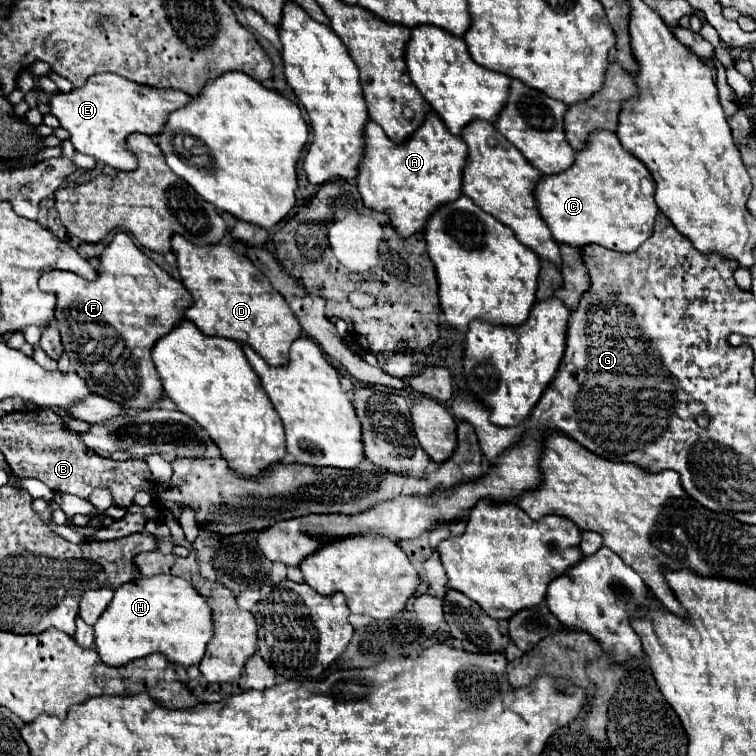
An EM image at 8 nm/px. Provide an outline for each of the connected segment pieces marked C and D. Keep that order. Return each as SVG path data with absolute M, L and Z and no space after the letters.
M594 130L588 134L584 148L576 152L576 160L568 170L540 176L534 200L554 240L574 248L600 244L616 252L634 252L652 236L658 214L654 196L640 192L642 178L652 176L638 158L622 148L618 136L610 130Z
M172 236L172 252L176 254L182 284L192 296L192 306L184 316L208 336L224 336L240 344L252 346L270 366L286 364L292 340L302 336L300 322L292 314L284 296L276 292L266 276L226 244L196 246L184 236Z

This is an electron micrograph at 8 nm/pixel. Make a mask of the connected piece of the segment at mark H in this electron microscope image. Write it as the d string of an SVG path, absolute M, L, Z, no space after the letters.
M158 574L126 582L114 590L112 604L94 626L96 650L110 666L124 666L152 652L162 652L172 664L184 668L200 664L208 642L214 636L214 620L208 600L186 580Z

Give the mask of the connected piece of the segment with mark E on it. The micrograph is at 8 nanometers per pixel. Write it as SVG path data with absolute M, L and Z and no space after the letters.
M94 74L86 80L84 86L74 88L72 92L54 92L50 94L48 106L50 112L58 118L60 126L70 132L70 142L74 148L82 154L94 156L98 162L108 164L116 170L134 170L136 168L136 158L126 150L126 136L130 132L140 132L140 134L158 134L162 126L166 124L166 118L172 110L182 108L184 104L190 102L190 96L184 94L182 90L174 88L152 88L152 86L142 86L136 82L130 82L118 74Z

